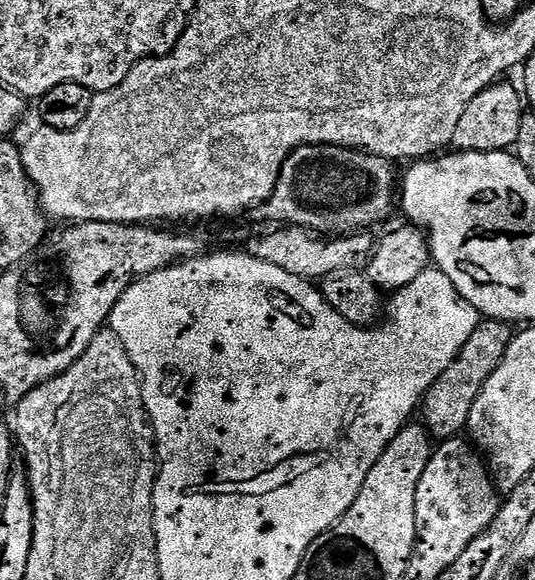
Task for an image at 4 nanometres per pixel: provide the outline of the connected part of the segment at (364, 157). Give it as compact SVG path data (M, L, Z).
M297 147L284 161L272 197L264 204L264 211L278 225L299 227L319 237L350 237L353 231L366 231L388 222L390 214L396 211L394 167L391 160L348 147Z

